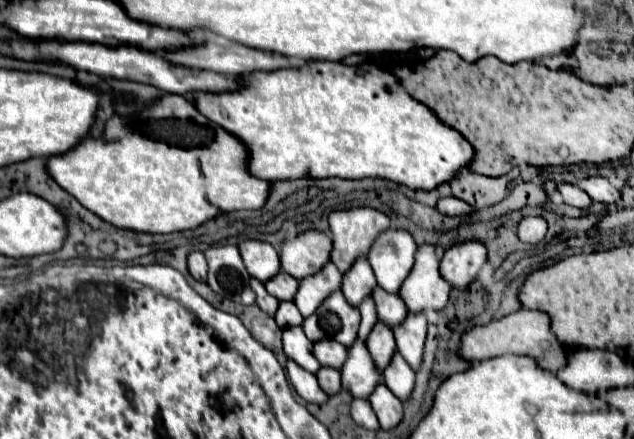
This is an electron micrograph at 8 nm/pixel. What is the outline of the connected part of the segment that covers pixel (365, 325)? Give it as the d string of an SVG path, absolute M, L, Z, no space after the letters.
M367 297L367 301L363 301L363 305L359 305L361 311L361 327L359 327L359 337L365 341L367 333L371 331L371 327L377 323L377 313L375 313L375 303L373 297Z

